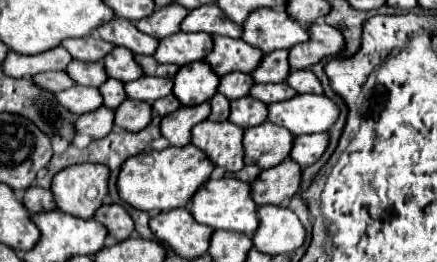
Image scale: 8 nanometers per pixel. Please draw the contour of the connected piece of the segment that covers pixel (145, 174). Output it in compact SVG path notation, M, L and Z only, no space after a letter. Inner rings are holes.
M187 144L183 148L169 146L159 152L135 154L133 158L127 158L121 166L121 172L117 178L119 198L127 202L129 206L137 210L145 210L145 212L183 208L191 200L191 194L195 194L195 190L203 182L207 182L213 168L215 166L193 144Z

